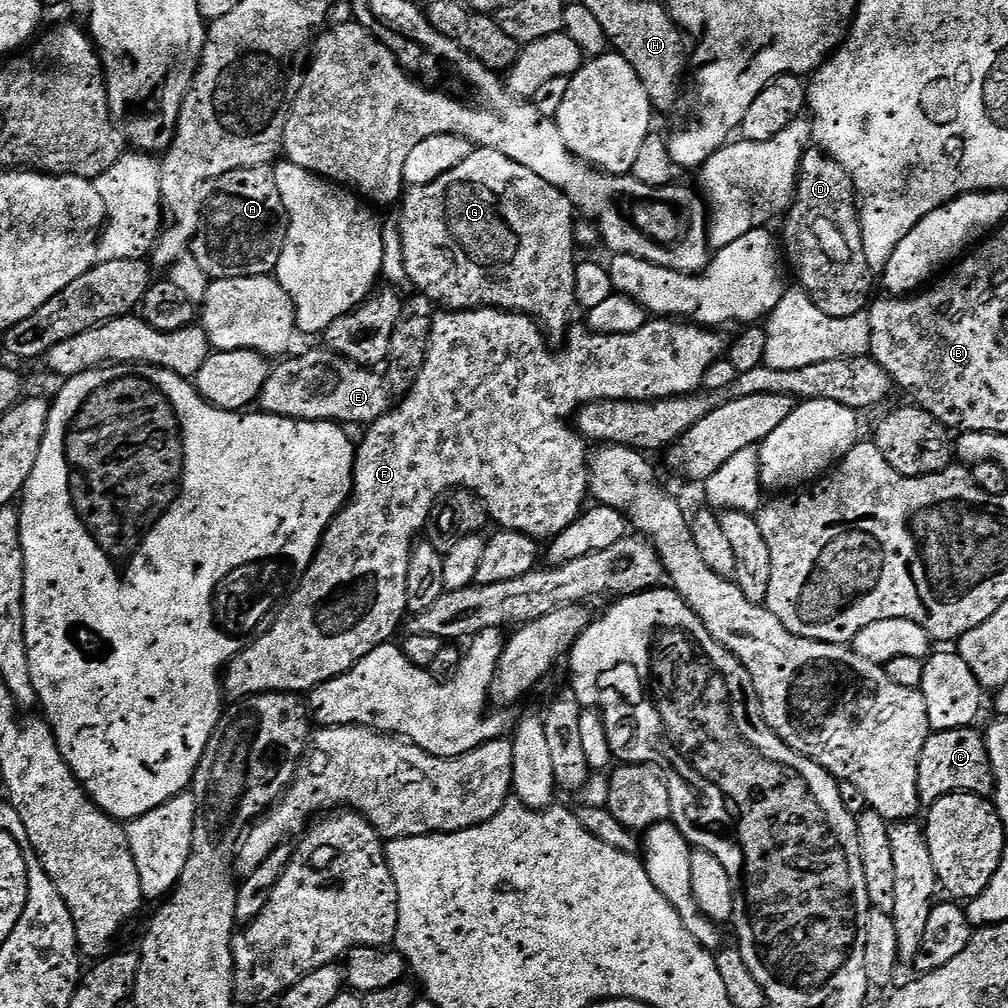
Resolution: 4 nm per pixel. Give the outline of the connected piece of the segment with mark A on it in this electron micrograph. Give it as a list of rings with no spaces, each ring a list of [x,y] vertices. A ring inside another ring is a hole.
[[[267,164],[254,166],[253,168],[243,168],[242,170],[230,170],[230,174],[222,174],[218,178],[208,180],[202,186],[202,211],[198,216],[196,226],[196,236],[192,240],[190,254],[198,260],[198,265],[212,280],[229,280],[230,278],[246,278],[247,276],[272,276],[278,266],[278,258],[282,258],[284,249],[284,235],[288,233],[288,221],[284,215],[284,203],[278,194],[278,182],[276,173]]]

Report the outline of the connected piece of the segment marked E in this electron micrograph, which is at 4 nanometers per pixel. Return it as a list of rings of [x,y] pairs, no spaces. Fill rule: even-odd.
[[[323,346],[301,356],[289,355],[269,371],[258,401],[259,411],[291,420],[331,420],[341,426],[373,424],[390,411],[394,396],[387,379],[371,367],[356,364]],[[289,359],[289,360],[288,360]],[[393,399],[393,400],[392,400]]]

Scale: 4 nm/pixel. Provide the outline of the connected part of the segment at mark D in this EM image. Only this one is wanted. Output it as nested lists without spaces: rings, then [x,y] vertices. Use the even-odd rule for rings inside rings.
[[[808,146],[804,149],[804,156],[800,159],[800,173],[796,175],[796,194],[792,201],[791,208],[786,213],[788,221],[784,224],[784,240],[782,236],[782,248],[786,253],[786,260],[792,263],[792,268],[796,271],[796,276],[800,279],[799,287],[808,293],[809,298],[814,302],[814,306],[818,306],[818,310],[822,310],[822,314],[830,314],[834,318],[848,318],[850,316],[859,316],[867,309],[870,303],[870,295],[868,296],[868,275],[870,269],[868,259],[864,253],[862,246],[862,234],[860,233],[860,214],[858,211],[858,201],[855,191],[852,187],[852,179],[846,174],[846,170],[840,167],[838,161],[828,155],[818,147]]]

